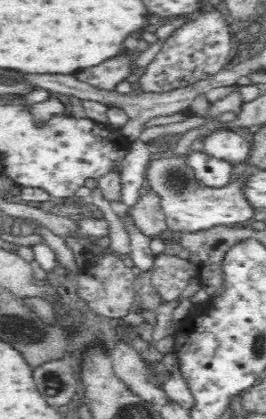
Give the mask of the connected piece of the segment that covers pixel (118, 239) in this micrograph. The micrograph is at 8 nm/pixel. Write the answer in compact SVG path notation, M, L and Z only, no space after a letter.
M98 186L92 189L90 200L102 211L109 223L109 238L105 245L121 257L129 256L131 253L130 236L119 216L115 214L112 204L101 197L101 189Z

